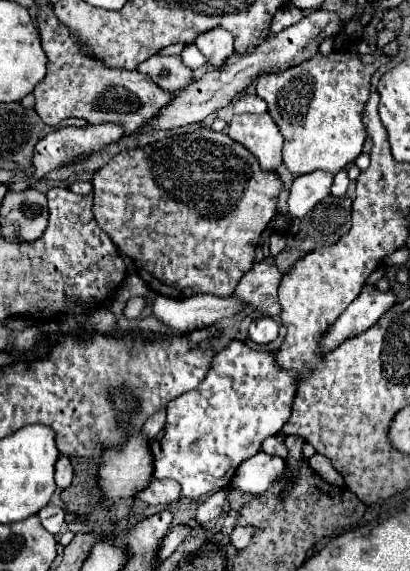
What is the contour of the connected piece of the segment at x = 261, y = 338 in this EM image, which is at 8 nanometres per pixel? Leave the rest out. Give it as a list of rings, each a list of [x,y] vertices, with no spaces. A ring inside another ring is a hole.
[[[260,317],[260,319],[252,321],[248,335],[250,335],[250,339],[252,339],[254,343],[264,345],[264,343],[274,341],[274,339],[278,337],[278,331],[280,331],[280,329],[278,329],[278,323],[276,323],[272,317]]]

